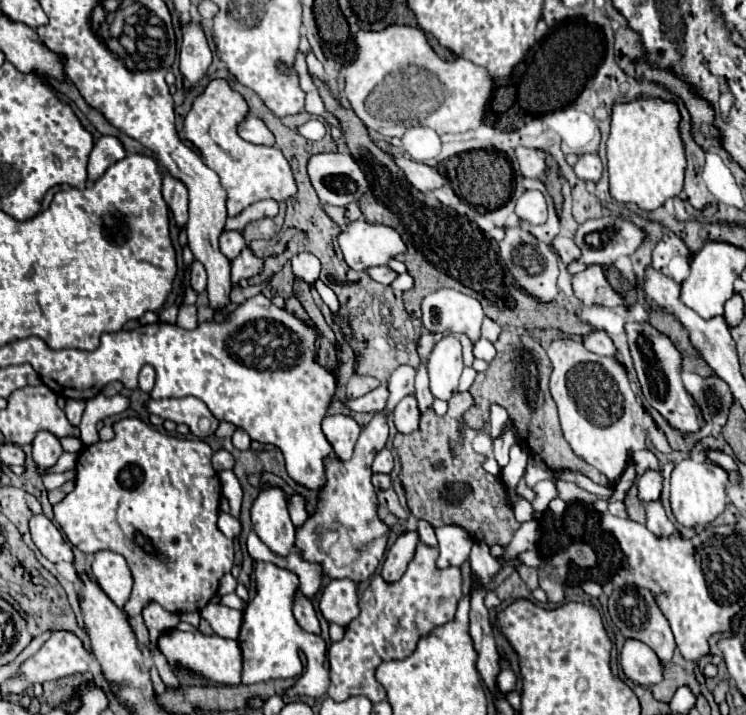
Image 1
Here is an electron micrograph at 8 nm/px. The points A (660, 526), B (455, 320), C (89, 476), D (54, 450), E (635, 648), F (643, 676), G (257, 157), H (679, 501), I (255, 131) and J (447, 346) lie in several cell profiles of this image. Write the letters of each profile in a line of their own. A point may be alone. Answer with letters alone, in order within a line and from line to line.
A
B
C
D
E F
G
H
I
J

